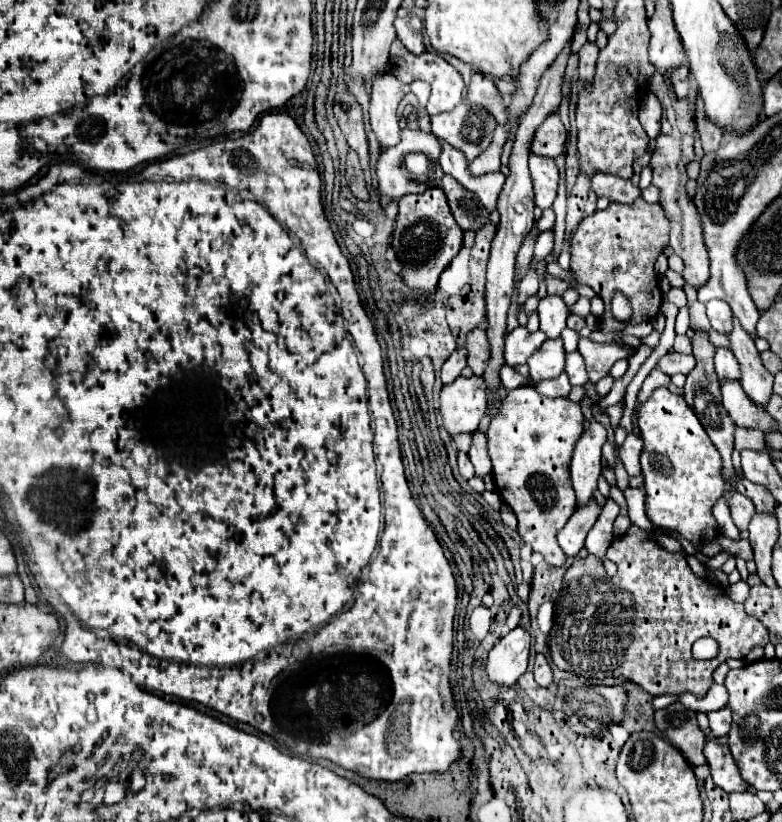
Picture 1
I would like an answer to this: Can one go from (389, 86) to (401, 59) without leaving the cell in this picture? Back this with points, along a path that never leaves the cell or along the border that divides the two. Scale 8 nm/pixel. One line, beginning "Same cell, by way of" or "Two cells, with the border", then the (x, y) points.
Two cells, with the border (388, 70), (401, 83), (412, 84), (417, 80), (421, 80), (430, 84), (432, 93), (426, 108)

